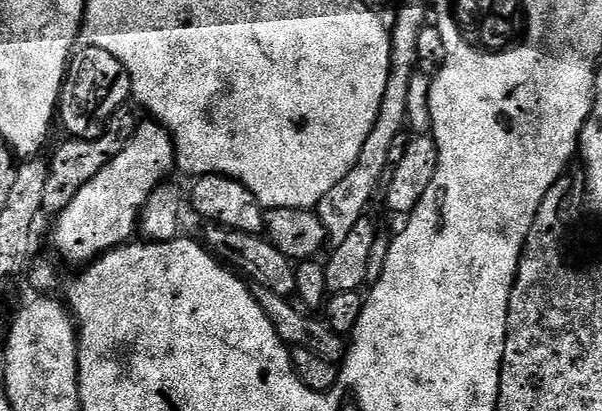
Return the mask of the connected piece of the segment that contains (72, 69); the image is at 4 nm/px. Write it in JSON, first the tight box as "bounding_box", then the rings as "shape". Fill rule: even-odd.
{"bounding_box":[57,45,131,139],"shape":[[[83,45],[76,48],[67,62],[67,73],[63,76],[63,86],[59,92],[57,106],[58,124],[63,124],[63,129],[68,138],[80,137],[93,139],[101,135],[107,126],[109,115],[113,111],[124,108],[131,91],[131,81],[127,72],[109,55],[109,51],[101,51],[101,47]]]}

